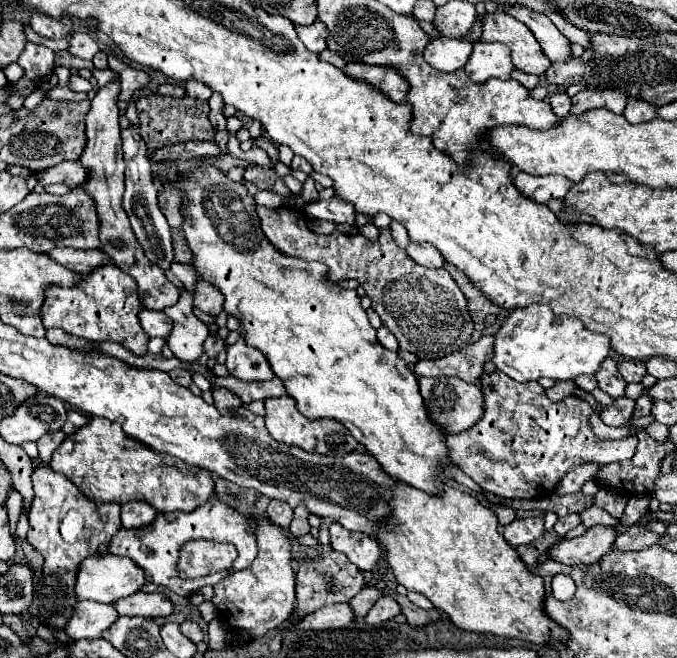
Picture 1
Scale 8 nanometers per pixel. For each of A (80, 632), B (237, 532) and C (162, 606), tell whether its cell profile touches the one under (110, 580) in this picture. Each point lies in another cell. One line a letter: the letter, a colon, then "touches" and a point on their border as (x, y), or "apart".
A: touches (96, 601)
B: touches (132, 561)
C: touches (126, 596)

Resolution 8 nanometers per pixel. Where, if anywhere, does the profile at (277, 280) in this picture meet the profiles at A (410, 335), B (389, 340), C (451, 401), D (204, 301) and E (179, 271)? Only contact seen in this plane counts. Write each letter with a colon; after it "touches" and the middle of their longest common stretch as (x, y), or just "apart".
A: touches (289, 255)
B: touches (382, 344)
C: touches (428, 410)
D: touches (216, 287)
E: touches (194, 270)

